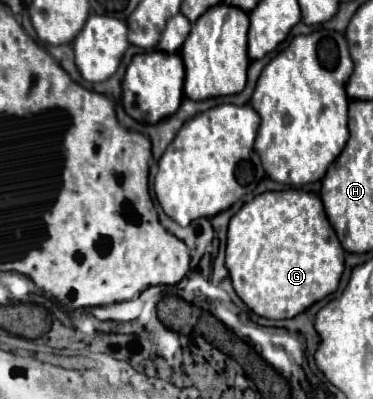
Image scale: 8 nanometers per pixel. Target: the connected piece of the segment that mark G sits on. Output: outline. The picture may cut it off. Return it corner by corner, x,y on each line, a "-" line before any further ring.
287,189
257,195
229,223
225,265
235,293
265,319
291,319
339,287
343,247
313,193

